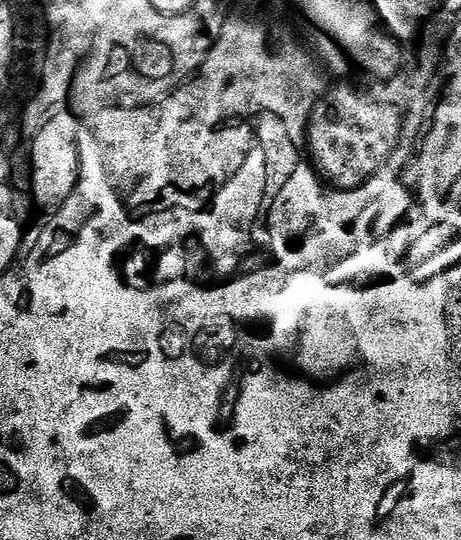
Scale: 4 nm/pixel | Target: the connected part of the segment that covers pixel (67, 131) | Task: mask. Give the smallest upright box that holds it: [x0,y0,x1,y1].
[31,108,80,211]

